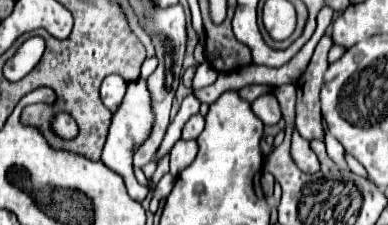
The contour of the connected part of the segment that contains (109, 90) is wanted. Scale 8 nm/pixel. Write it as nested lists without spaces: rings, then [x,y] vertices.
[[[118,74],[106,76],[104,82],[102,82],[102,88],[100,88],[102,104],[104,104],[110,112],[116,112],[118,106],[122,104],[122,100],[124,100],[126,88],[128,88],[128,82],[122,80],[122,76],[118,76]]]

